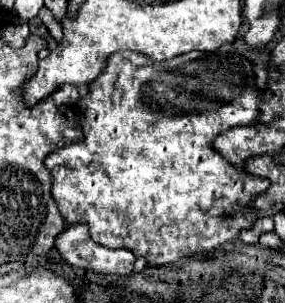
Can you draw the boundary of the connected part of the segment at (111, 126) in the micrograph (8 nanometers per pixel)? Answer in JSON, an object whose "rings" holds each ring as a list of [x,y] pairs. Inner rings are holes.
{"rings":[[[123,51],[115,53],[107,61],[107,69],[89,85],[89,93],[79,101],[81,107],[81,127],[85,131],[85,141],[67,145],[63,149],[53,151],[47,159],[45,165],[53,173],[53,199],[59,205],[61,215],[65,217],[67,225],[73,223],[89,223],[91,229],[91,239],[103,247],[109,249],[127,249],[135,257],[143,257],[147,265],[165,265],[165,263],[175,263],[181,257],[191,257],[199,253],[209,253],[215,251],[219,245],[233,243],[239,239],[239,233],[245,229],[251,229],[251,225],[259,219],[259,211],[251,205],[261,193],[267,191],[269,181],[265,177],[255,177],[243,171],[243,167],[237,167],[223,159],[219,151],[213,147],[213,139],[219,137],[225,129],[229,131],[235,125],[249,125],[259,119],[259,109],[255,107],[255,101],[263,99],[263,91],[257,87],[255,75],[251,75],[251,63],[237,55],[237,53],[225,53],[225,51],[215,51],[215,53],[203,53],[203,51],[189,51],[165,61],[151,61],[151,57],[137,53],[137,51]]]}

